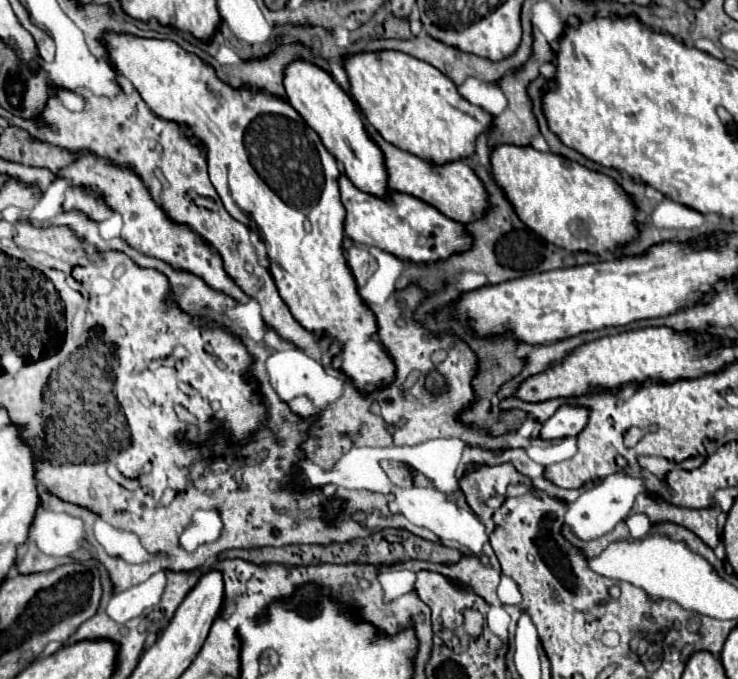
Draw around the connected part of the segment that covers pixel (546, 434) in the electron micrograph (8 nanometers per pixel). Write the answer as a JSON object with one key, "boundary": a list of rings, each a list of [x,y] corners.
{"boundary":[[[560,406],[552,418],[542,424],[540,438],[542,440],[556,440],[568,438],[582,432],[588,422],[588,410],[578,406]]]}

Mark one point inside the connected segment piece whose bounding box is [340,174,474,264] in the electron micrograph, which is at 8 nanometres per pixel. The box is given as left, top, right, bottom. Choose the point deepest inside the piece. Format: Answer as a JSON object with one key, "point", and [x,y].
{"point":[406,227]}

